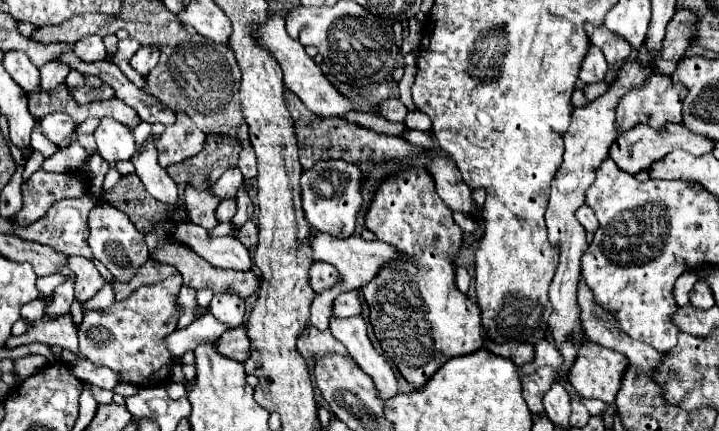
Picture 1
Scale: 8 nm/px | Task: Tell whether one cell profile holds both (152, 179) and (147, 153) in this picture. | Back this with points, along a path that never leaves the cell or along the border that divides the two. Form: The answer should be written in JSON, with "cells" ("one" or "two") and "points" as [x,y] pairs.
{"cells":"one","points":[[147,166]]}

